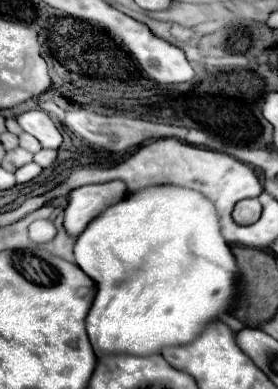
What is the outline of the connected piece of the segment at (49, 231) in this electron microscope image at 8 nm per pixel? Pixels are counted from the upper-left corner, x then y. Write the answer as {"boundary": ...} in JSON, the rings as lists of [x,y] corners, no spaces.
{"boundary":[[[41,219],[41,221],[35,221],[35,223],[31,223],[31,227],[29,227],[29,237],[31,237],[31,241],[35,241],[35,243],[49,243],[53,237],[57,235],[57,229],[55,229],[55,225],[53,225],[53,221],[49,221],[49,219]]]}

